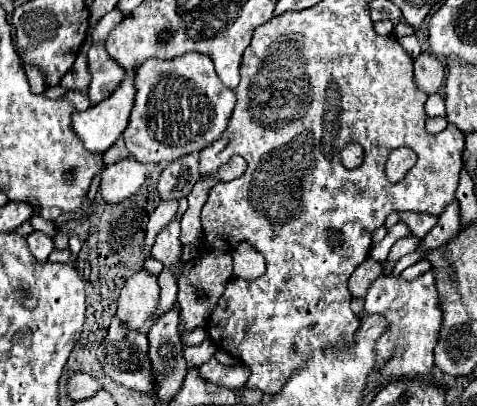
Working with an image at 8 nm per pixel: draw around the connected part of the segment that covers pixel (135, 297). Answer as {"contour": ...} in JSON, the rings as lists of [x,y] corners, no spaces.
{"contour":[[[142,269],[124,283],[116,315],[126,323],[128,329],[142,329],[142,325],[156,311],[158,301],[160,301],[158,277]]]}

